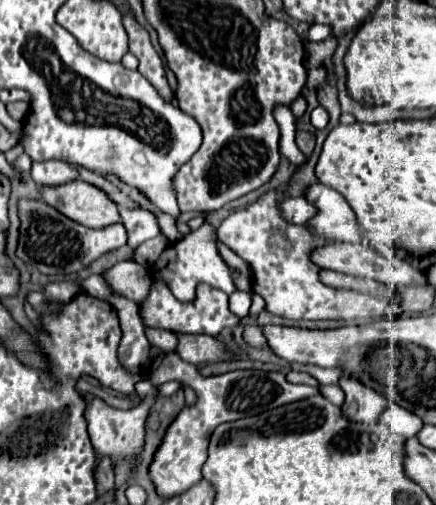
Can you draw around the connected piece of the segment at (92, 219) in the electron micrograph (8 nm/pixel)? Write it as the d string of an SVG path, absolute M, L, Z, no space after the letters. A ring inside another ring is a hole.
M80 178L60 186L40 186L38 190L46 204L58 208L58 212L82 226L102 228L120 222L118 206L108 194Z

